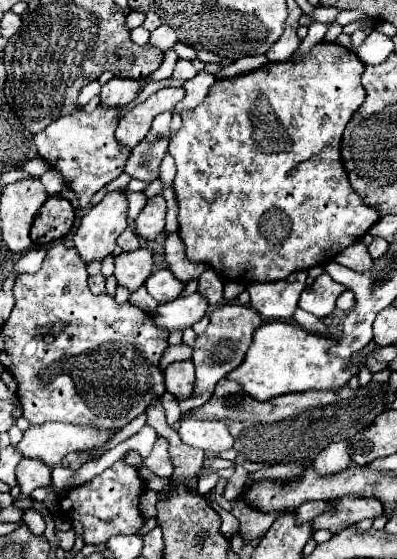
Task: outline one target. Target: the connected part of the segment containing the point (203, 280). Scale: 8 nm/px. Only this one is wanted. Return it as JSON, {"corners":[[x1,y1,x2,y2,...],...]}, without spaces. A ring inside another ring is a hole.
{"corners":[[207,268,207,270,205,270,205,274,201,274,197,282,199,282,197,292,201,292,201,294,207,298,207,302,209,302,211,306,215,306,215,304,219,304,219,302,221,302,221,294,223,294,223,280,219,278,219,274,217,274,215,270]]}

